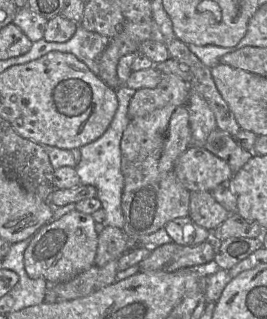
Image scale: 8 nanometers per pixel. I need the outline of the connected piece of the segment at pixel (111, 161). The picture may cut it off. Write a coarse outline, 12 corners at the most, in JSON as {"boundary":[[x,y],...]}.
{"boundary":[[116,90],[108,130],[80,148],[82,185],[97,189],[106,225],[123,229],[120,144],[135,92]]}

